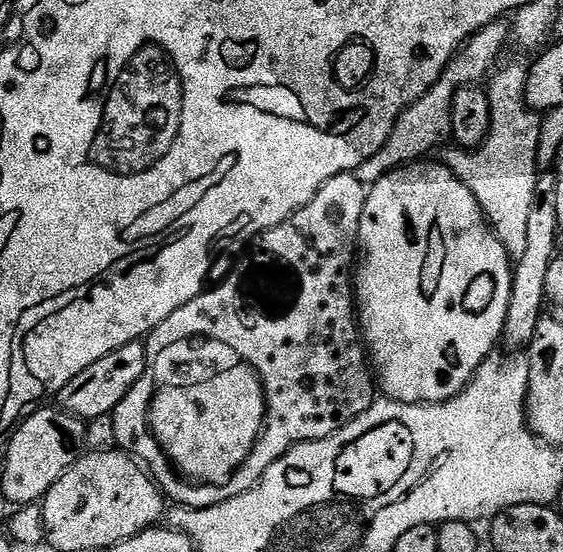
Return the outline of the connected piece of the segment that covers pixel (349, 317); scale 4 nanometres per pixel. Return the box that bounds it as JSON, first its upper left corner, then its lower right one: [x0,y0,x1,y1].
[111,174,375,509]

